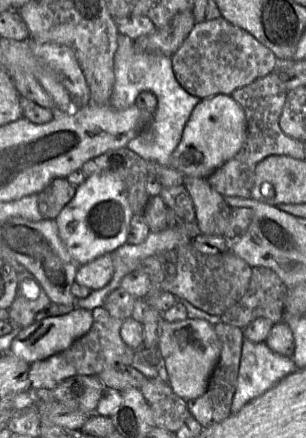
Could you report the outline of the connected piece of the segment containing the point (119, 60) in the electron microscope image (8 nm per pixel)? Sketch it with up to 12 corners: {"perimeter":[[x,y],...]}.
{"perimeter":[[120,33],[110,106],[157,97],[149,129],[126,148],[169,166],[201,99],[178,83],[171,56]]}

